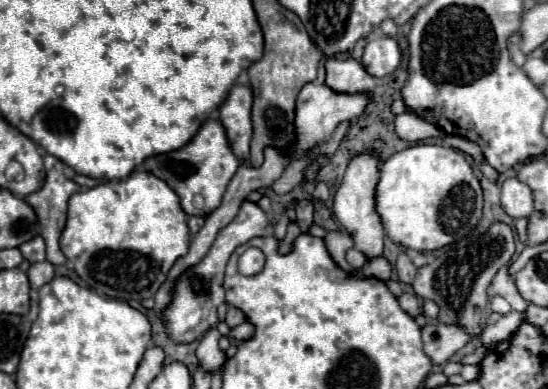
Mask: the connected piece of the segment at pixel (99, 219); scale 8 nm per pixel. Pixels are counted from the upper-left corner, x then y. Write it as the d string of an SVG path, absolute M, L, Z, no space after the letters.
M131 172L123 180L111 180L91 190L73 194L69 198L67 226L61 234L59 244L81 280L99 296L123 302L145 300L155 296L175 260L185 256L189 250L187 214L181 210L177 194L165 180L149 172Z

